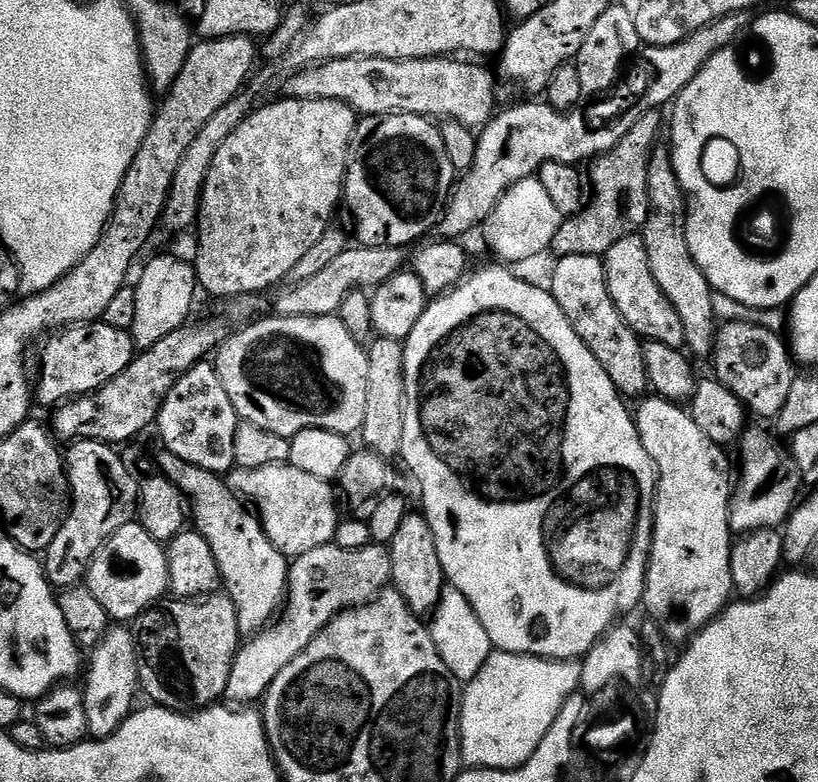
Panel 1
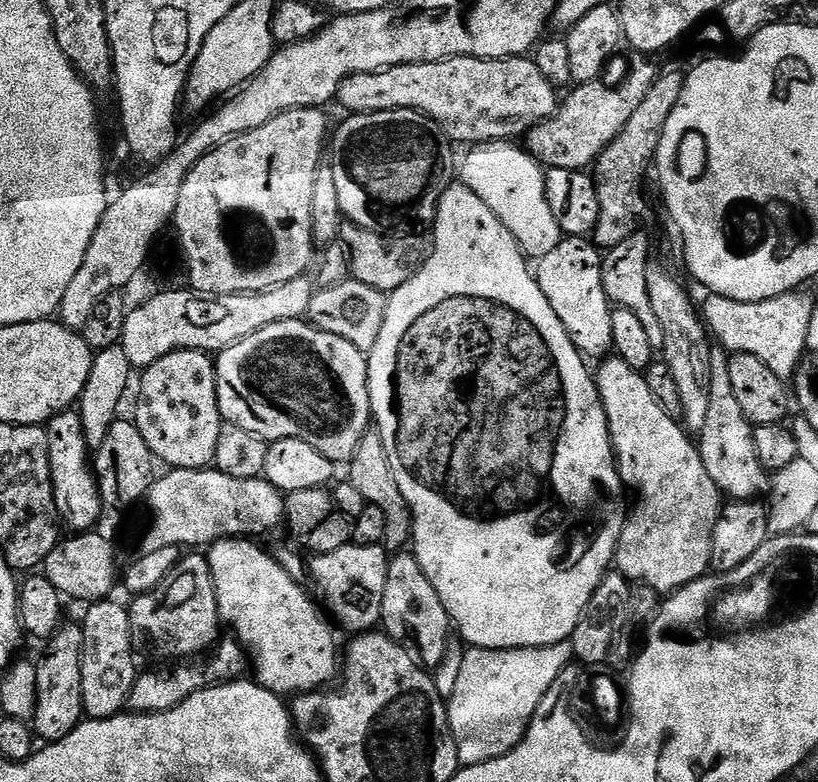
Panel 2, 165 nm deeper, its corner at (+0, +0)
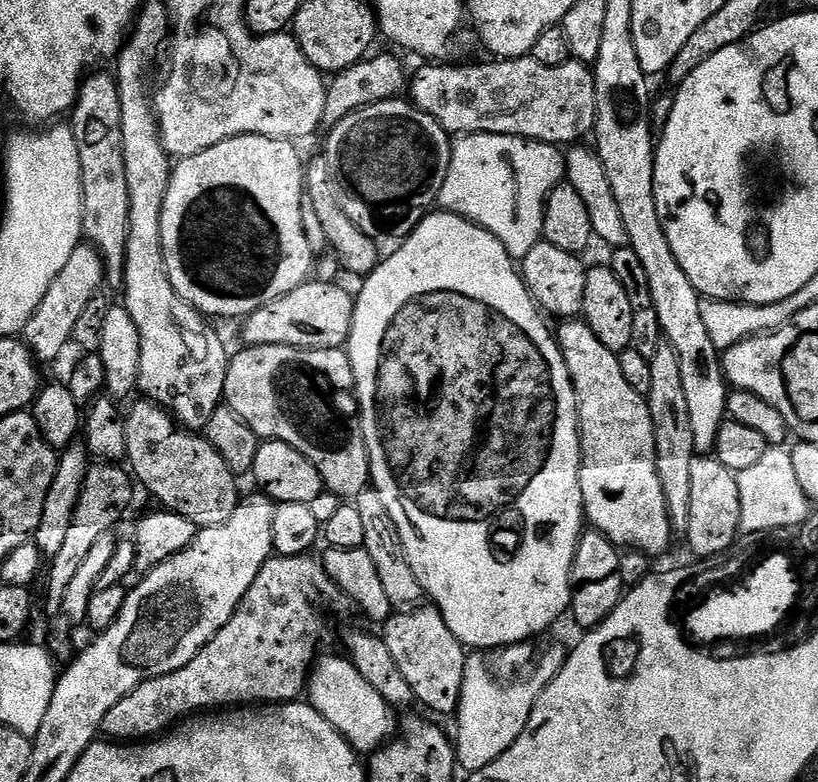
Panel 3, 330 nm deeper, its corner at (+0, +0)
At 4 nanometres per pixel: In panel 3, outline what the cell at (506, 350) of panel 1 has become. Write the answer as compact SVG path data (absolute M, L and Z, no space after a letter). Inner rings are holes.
M436 210L425 216L397 248L400 249L389 260L387 257L370 275L363 277L361 284L364 285L354 296L356 309L346 345L356 379L354 391L368 447L371 483L398 526L410 570L418 577L424 596L432 599L429 601L442 614L446 626L450 626L450 634L454 634L465 649L499 650L509 644L535 641L535 636L542 635L572 607L574 554L586 528L580 485L580 416L576 412L576 391L568 367L557 337L553 329L551 332L544 325L545 317L529 294L523 275L494 234L479 228L465 216Z

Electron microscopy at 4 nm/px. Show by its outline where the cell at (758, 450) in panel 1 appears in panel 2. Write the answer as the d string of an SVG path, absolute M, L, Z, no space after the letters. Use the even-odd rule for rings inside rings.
M713 355L708 393L710 406L706 410L706 422L698 433L698 447L702 462L706 466L706 474L710 474L717 489L723 495L725 492L728 498L756 500L759 492L769 487L770 476L756 456L753 425L749 424L746 416L742 414L742 408L738 406L738 398L734 398L734 390L730 386L727 355Z

